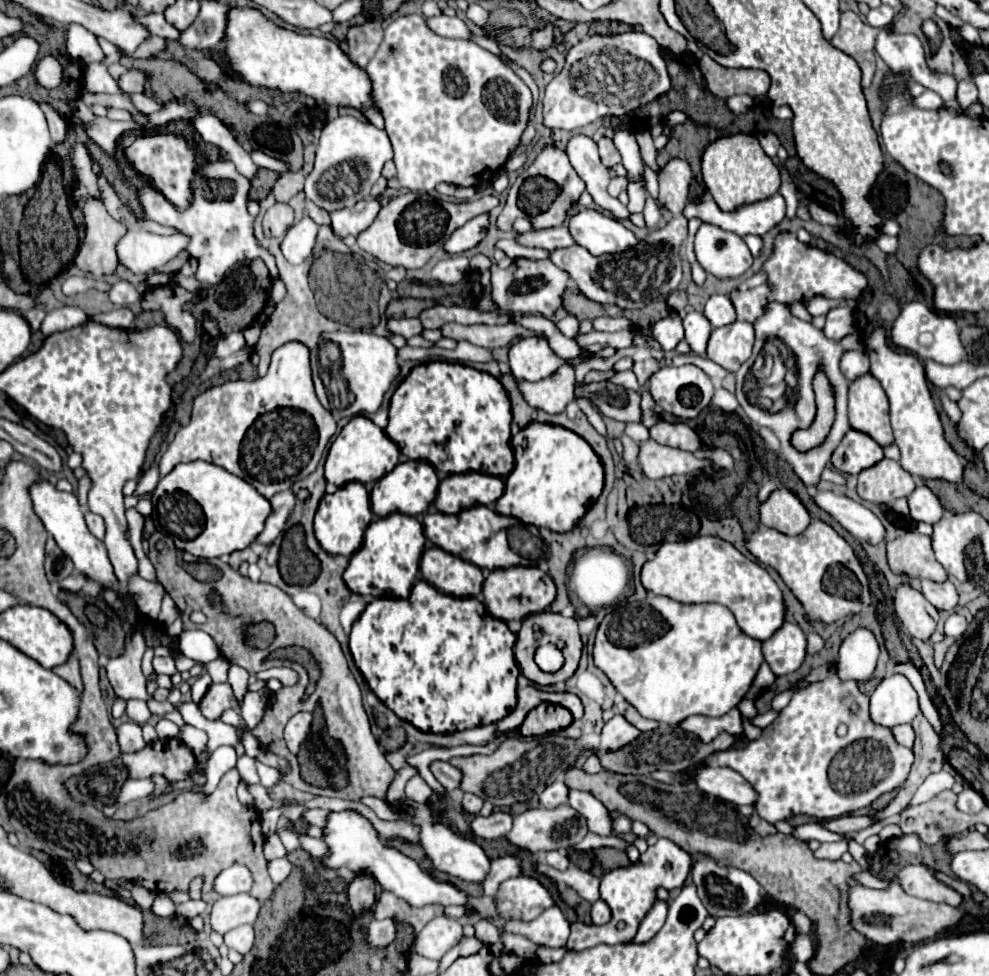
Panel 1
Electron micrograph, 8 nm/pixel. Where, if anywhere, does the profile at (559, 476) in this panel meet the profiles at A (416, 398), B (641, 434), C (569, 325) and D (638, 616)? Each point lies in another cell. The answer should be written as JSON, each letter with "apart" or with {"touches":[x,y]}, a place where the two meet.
{"A":{"touches":[513,457]},"B":"apart","C":"apart","D":"apart"}

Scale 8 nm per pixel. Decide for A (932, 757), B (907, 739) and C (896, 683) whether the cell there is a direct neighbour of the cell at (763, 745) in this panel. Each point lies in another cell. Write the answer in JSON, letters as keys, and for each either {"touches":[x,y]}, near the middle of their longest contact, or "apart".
{"A":{"touches":[909,770]},"B":{"touches":[898,741]},"C":{"touches":[872,719]}}

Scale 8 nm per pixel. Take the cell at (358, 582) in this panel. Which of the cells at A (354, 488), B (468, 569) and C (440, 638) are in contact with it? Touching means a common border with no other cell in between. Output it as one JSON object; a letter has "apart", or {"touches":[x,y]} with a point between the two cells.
{"A":{"touches":[363,539]},"B":{"touches":[420,559]},"C":{"touches":[400,597]}}

